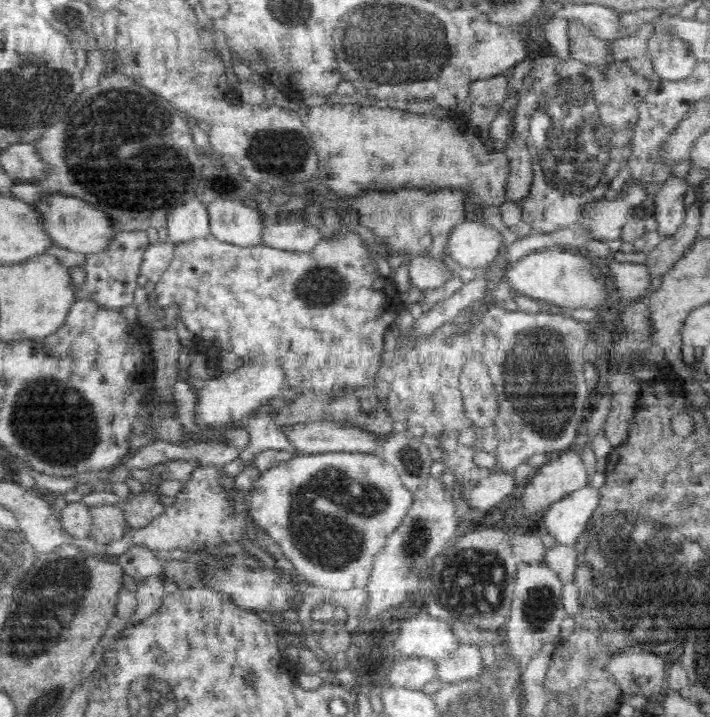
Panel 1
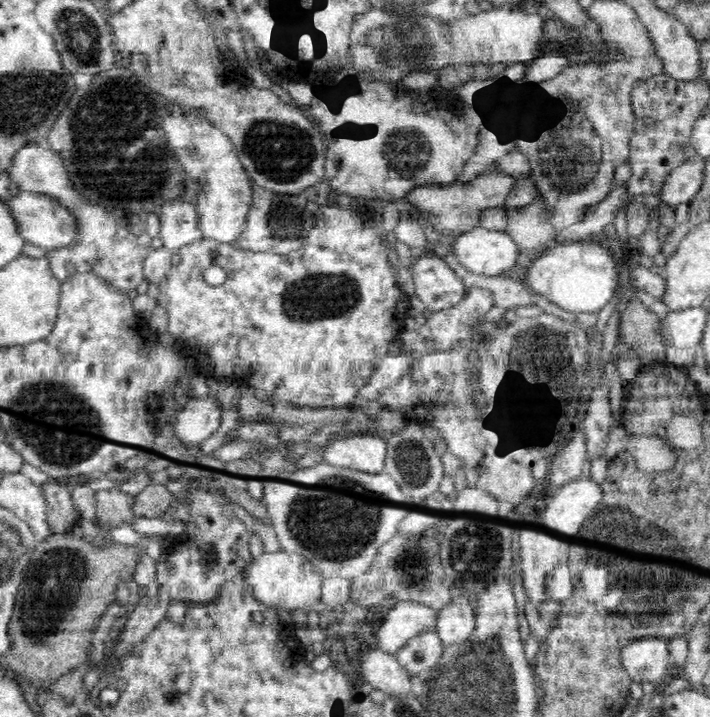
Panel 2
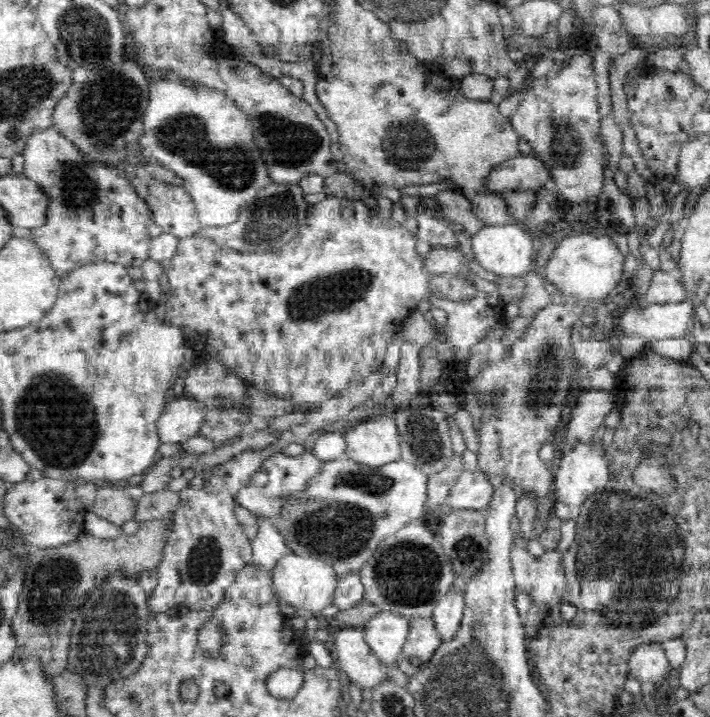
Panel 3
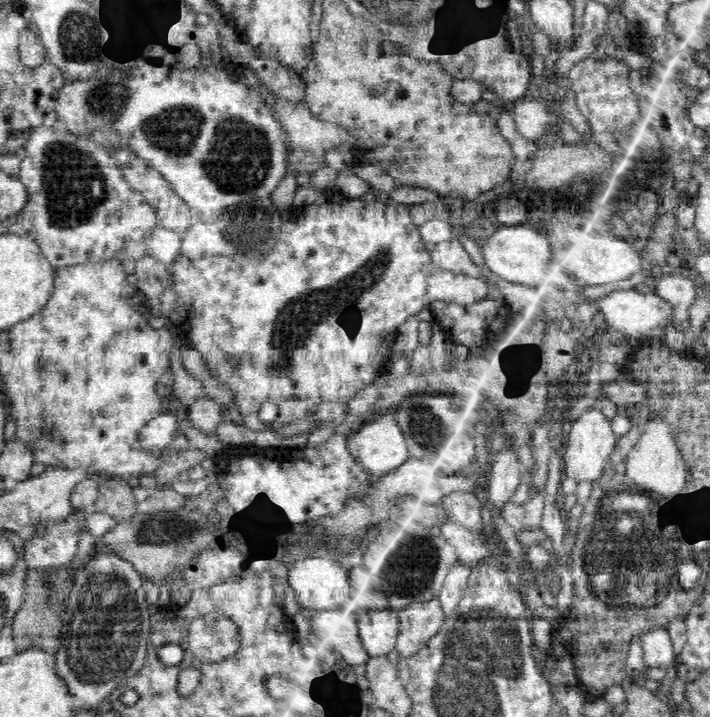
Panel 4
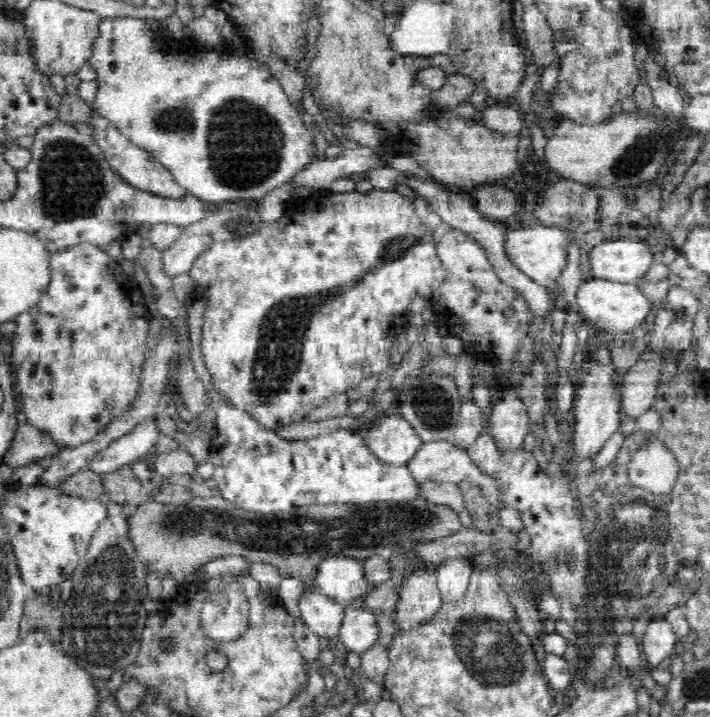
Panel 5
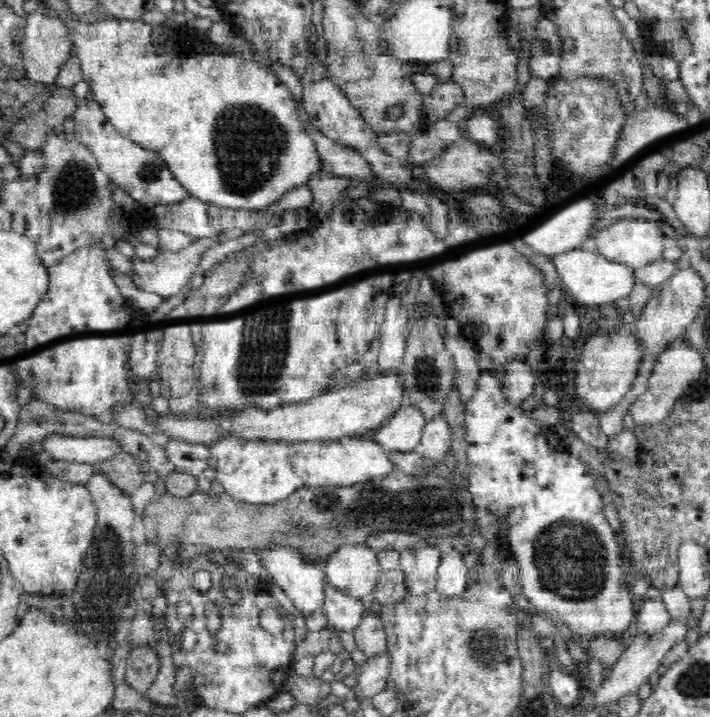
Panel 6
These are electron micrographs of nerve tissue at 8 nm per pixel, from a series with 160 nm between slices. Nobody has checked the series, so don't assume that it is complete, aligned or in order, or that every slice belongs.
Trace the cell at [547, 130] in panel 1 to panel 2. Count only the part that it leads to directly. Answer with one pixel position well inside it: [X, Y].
[576, 130]

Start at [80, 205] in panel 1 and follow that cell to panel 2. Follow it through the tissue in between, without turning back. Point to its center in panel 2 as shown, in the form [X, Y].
[41, 221]

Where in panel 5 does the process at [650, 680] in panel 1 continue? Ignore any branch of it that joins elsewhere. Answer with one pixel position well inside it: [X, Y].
[660, 644]

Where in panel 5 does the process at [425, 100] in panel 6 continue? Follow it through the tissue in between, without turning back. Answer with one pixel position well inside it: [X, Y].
[457, 90]

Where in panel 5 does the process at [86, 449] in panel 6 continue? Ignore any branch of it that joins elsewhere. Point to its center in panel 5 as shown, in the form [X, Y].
[126, 450]

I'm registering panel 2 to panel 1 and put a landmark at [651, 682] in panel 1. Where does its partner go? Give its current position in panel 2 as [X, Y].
[654, 670]

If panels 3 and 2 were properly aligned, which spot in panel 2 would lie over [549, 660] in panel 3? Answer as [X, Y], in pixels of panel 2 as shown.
[553, 648]

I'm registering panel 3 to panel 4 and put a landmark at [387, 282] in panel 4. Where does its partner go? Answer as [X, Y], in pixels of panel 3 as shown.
[389, 278]

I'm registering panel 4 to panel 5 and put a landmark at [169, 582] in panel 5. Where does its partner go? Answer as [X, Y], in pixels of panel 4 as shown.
[167, 586]

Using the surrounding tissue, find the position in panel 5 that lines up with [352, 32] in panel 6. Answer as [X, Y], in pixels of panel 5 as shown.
[349, 25]

